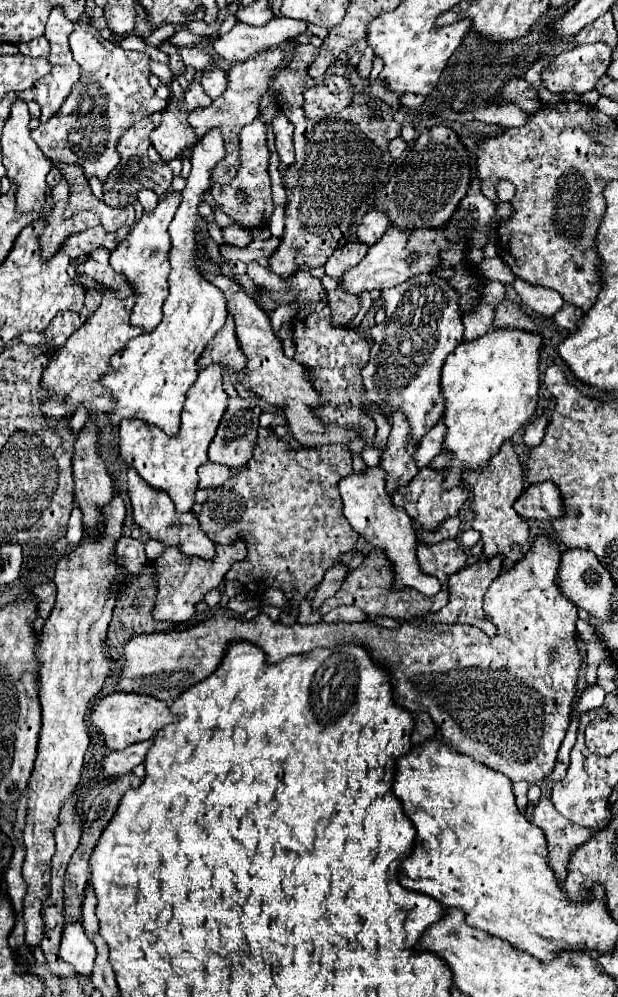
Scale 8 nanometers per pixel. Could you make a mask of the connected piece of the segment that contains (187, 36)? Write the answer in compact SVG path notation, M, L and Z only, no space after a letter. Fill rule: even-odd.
M180 31L175 35L173 35L169 40L170 42L172 42L172 44L178 47L192 46L192 45L198 45L206 42L207 43L213 42L213 41L206 40L201 36L192 34L188 31Z

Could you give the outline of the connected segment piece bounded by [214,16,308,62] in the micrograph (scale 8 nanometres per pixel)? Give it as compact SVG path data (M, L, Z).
M286 16L270 20L266 26L236 24L214 42L214 50L228 62L244 62L262 50L276 48L280 42L292 40L296 34L304 32L306 26L306 22Z

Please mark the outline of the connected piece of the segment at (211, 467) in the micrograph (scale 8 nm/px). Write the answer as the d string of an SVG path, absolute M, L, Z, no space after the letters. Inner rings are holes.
M214 462L202 464L198 474L200 474L200 486L198 488L216 488L226 480L224 466L222 464L214 464Z

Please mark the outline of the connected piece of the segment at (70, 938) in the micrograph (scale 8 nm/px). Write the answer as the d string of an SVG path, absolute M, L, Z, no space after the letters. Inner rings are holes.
M68 924L64 928L62 944L60 944L60 958L72 964L78 976L84 976L84 978L92 976L96 948L86 938L82 924Z

